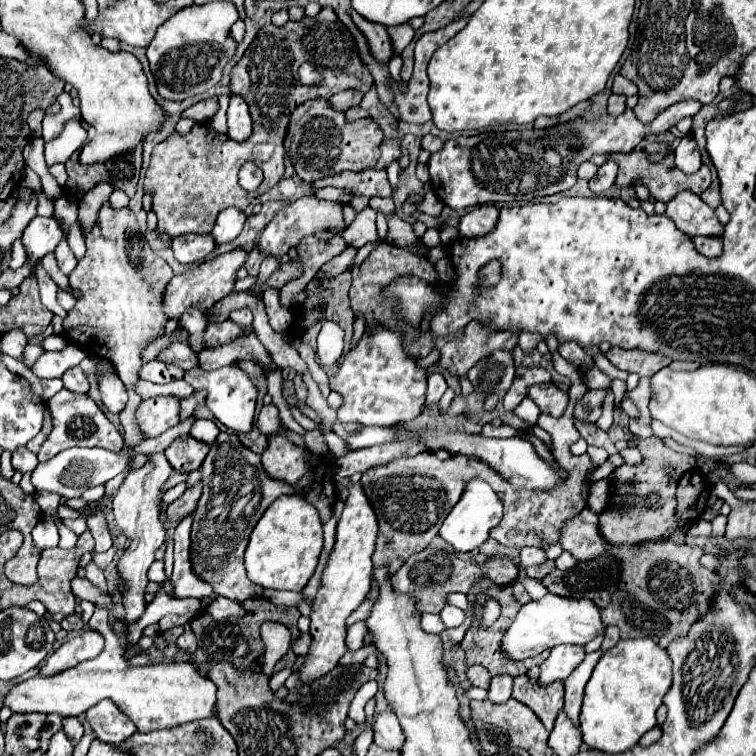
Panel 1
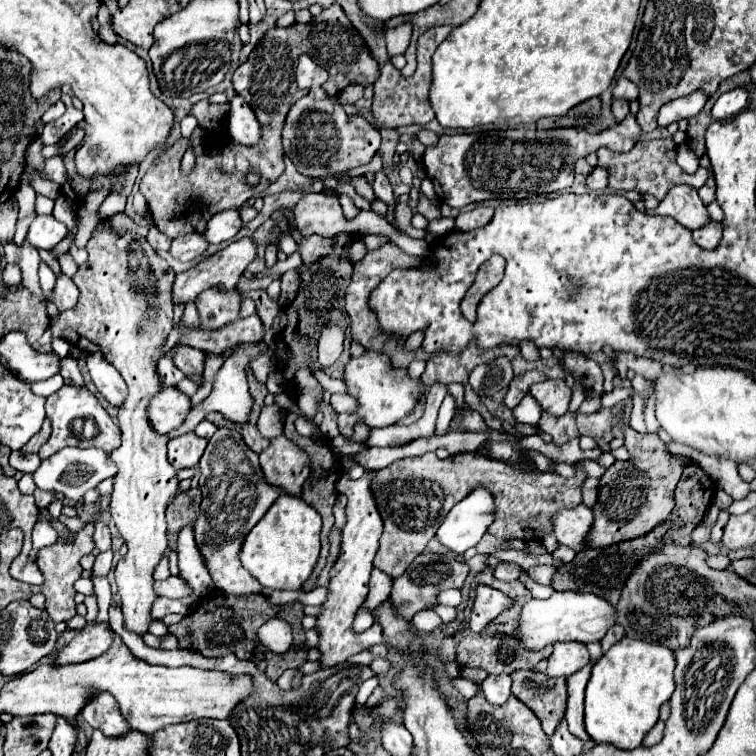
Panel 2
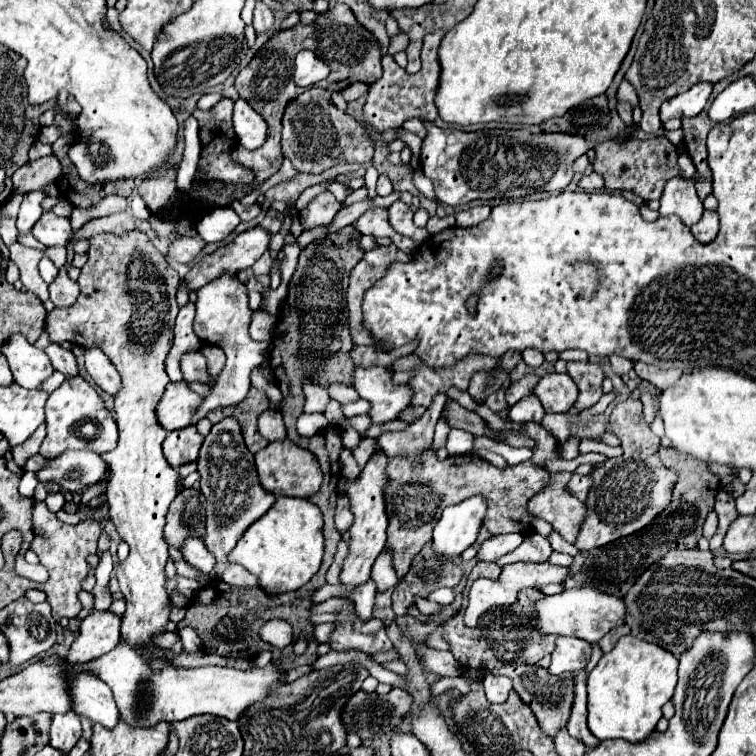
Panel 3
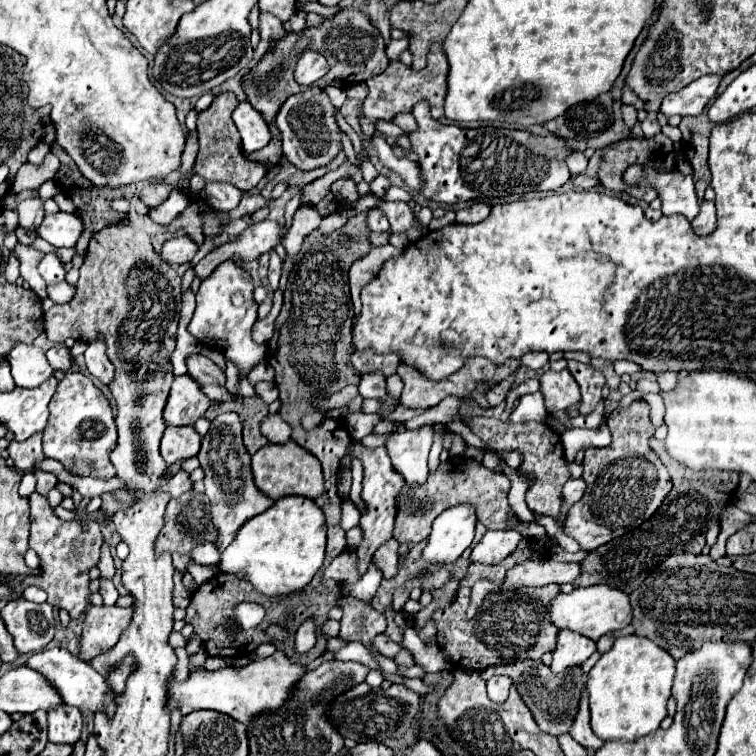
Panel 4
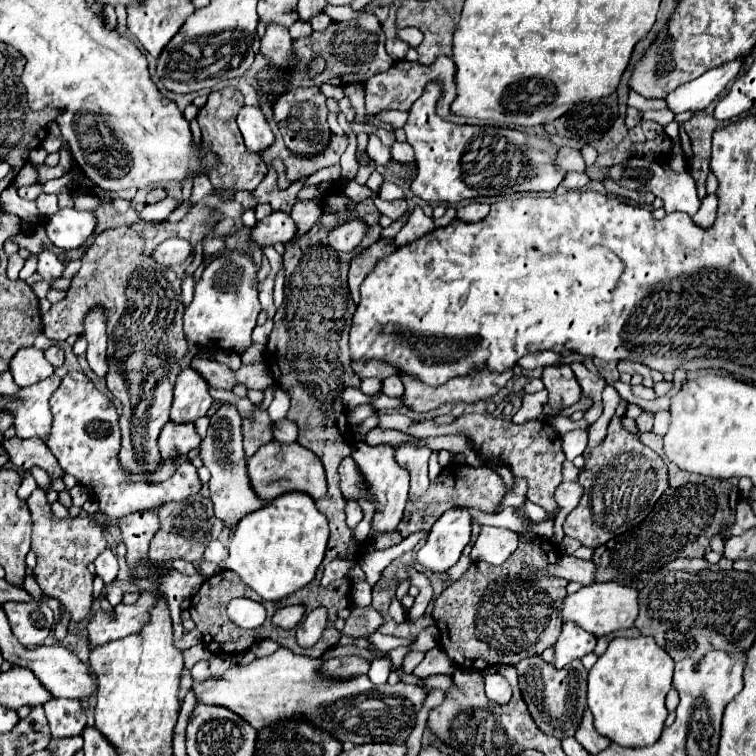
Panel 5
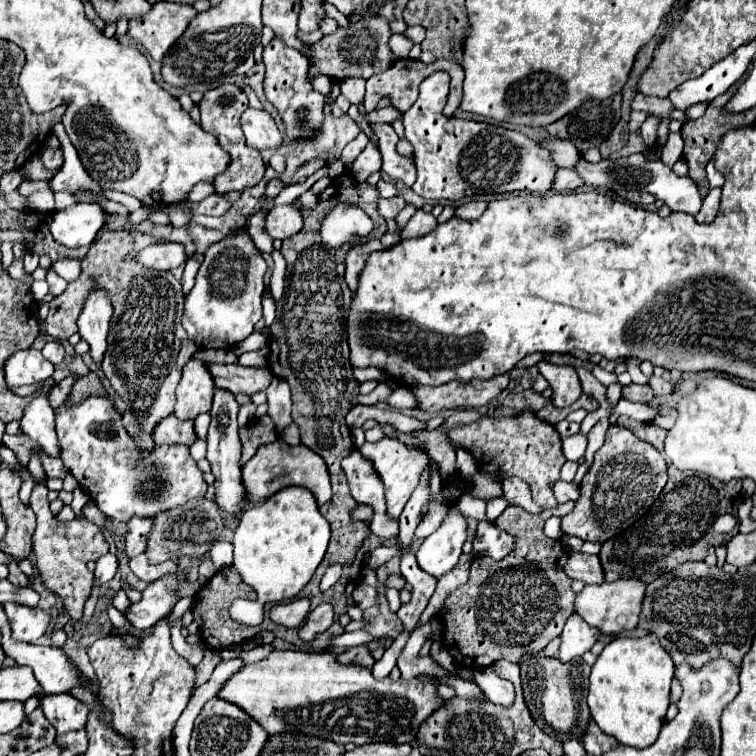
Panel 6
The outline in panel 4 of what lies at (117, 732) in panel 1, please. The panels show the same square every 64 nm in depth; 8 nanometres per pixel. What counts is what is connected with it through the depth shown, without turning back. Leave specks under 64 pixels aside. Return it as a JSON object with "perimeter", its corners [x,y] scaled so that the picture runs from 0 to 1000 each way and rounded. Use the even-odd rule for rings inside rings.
{"perimeter":[[[58,857],[50,865],[42,865],[42,870],[37,870],[37,881],[50,886],[53,892],[58,892],[82,918],[85,929],[93,934],[101,934],[106,942],[138,942],[143,950],[151,947],[153,942],[153,929],[151,929],[151,918],[143,910],[140,899],[114,876],[103,873],[101,868],[95,868],[90,860],[85,857]]]}

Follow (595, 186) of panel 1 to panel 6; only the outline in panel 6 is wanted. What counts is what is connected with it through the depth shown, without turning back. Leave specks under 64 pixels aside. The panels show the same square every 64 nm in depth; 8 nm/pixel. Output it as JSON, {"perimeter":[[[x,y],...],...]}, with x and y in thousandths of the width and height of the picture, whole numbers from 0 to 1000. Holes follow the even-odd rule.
{"perimeter":[[[738,225],[735,230],[735,243],[730,251],[762,251],[770,246],[770,235],[759,225]]]}

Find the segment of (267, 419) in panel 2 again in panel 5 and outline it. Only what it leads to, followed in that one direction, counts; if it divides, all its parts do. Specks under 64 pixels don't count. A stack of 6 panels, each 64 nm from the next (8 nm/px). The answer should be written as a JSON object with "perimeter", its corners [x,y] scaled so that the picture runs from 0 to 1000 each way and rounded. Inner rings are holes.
{"perimeter":[[[370,556],[370,558],[362,558],[360,561],[360,574],[362,574],[362,582],[373,585],[373,587],[386,587],[392,585],[392,561],[386,561],[384,556]]]}

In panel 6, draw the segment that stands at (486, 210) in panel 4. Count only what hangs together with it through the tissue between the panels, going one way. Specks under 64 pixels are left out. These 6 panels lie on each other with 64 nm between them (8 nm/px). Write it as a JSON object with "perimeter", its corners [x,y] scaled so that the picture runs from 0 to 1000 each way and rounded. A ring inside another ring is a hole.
{"perimeter":[[[619,267],[619,270],[611,270],[611,272],[606,272],[603,275],[603,286],[606,288],[614,288],[614,291],[630,291],[630,288],[635,288],[638,283],[640,283],[640,278],[643,278],[643,267]]]}

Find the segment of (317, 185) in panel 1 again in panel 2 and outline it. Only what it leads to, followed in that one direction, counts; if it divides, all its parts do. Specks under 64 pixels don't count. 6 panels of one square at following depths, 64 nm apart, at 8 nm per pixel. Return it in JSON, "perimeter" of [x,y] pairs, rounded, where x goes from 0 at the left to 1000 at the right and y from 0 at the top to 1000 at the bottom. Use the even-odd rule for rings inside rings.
{"perimeter":[[[497,228],[495,230],[495,241],[492,241],[492,251],[495,257],[511,267],[511,270],[519,270],[521,267],[521,259],[519,259],[519,246],[516,246],[516,238],[508,228]]]}

